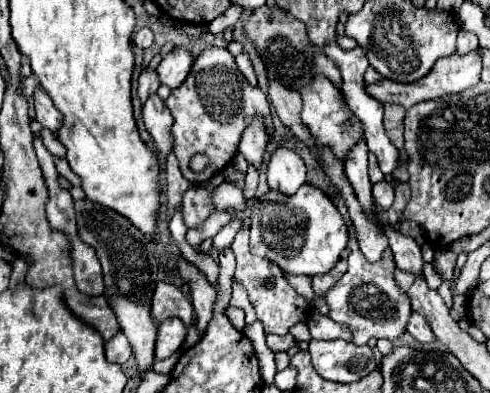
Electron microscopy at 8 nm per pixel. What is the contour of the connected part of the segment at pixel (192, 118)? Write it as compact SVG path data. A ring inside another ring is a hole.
M209 48L203 54L199 54L185 84L171 90L165 104L173 116L173 150L179 160L183 178L191 184L203 184L211 180L235 158L241 134L255 118L261 118L267 136L273 134L273 116L267 96L259 86L251 86L245 80L245 76L239 72L235 64L235 58L227 48ZM199 152L207 154L211 164L205 172L195 174L189 168L189 160Z

